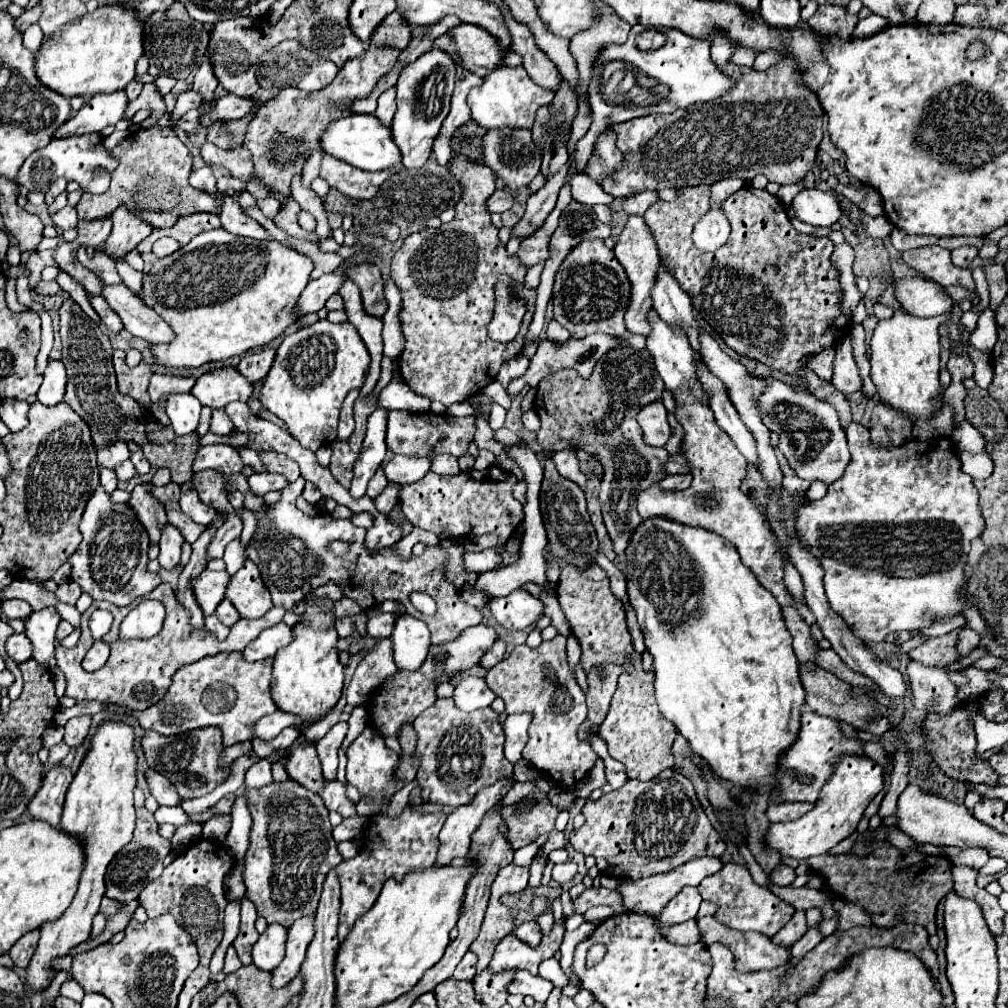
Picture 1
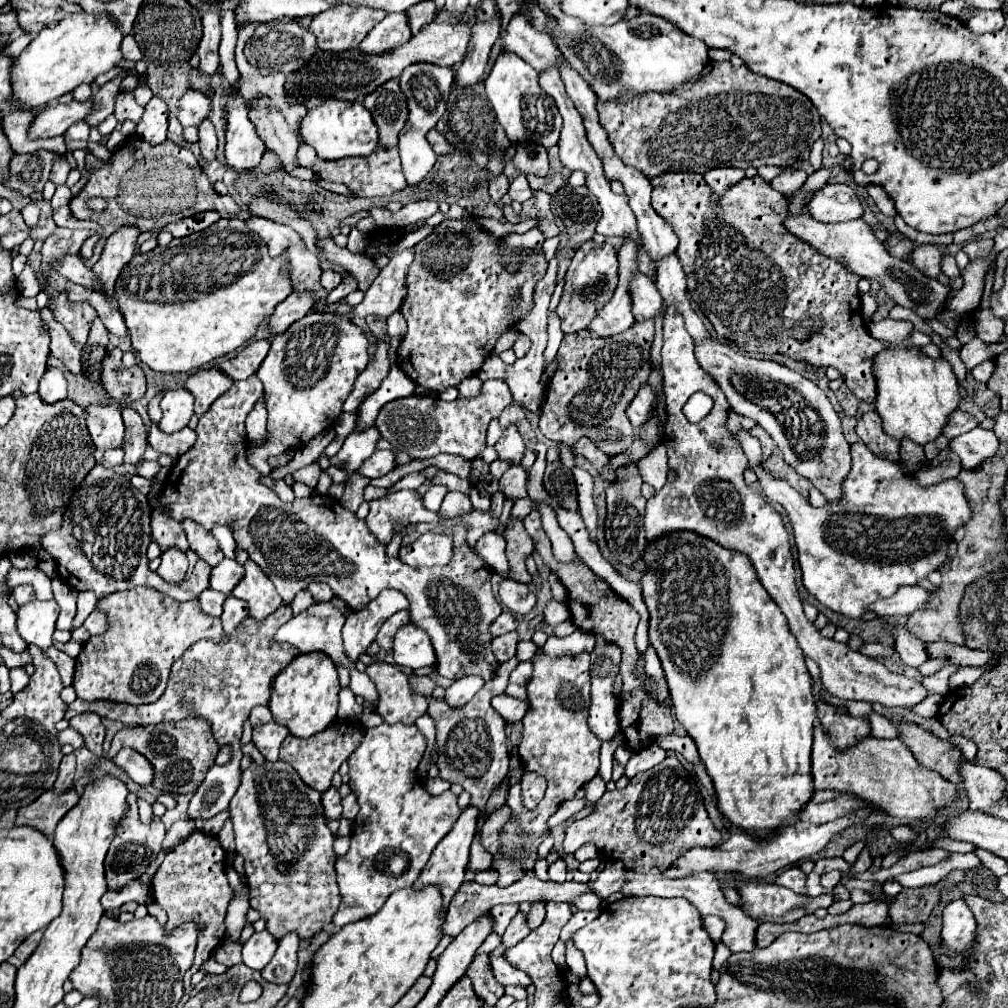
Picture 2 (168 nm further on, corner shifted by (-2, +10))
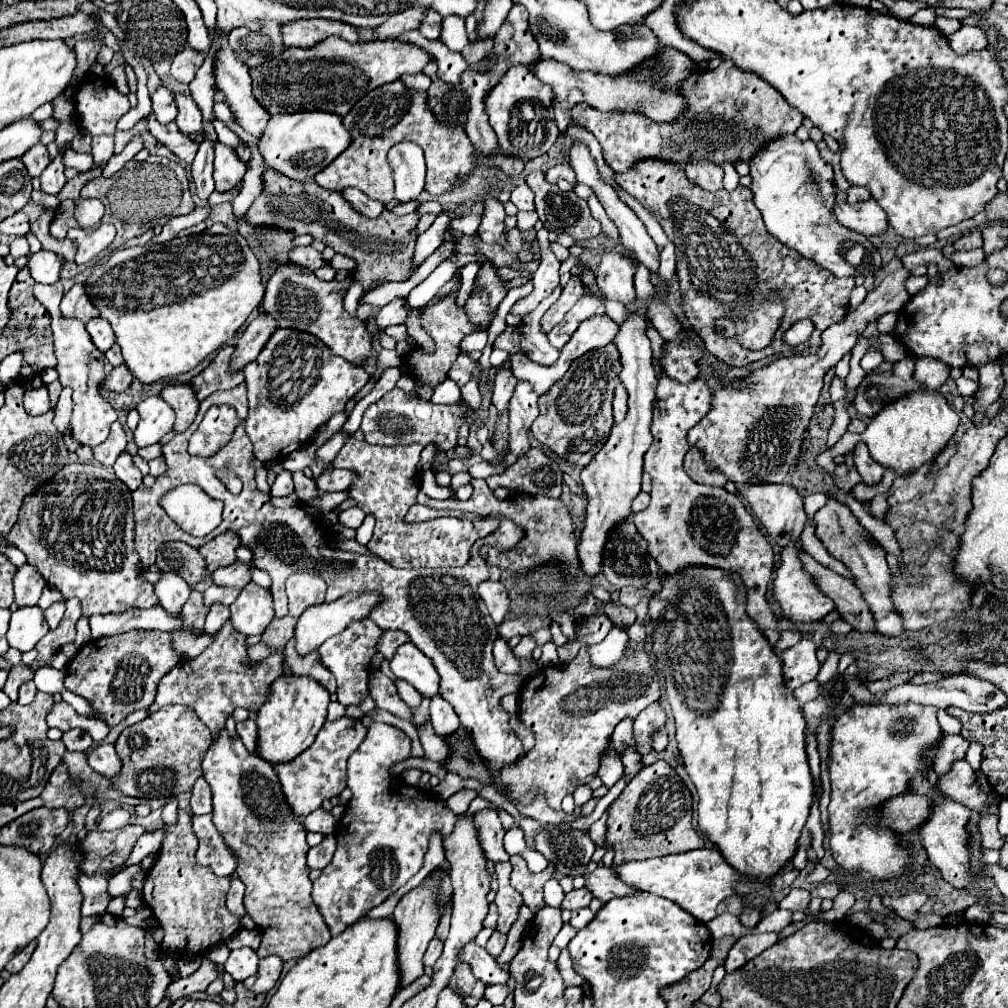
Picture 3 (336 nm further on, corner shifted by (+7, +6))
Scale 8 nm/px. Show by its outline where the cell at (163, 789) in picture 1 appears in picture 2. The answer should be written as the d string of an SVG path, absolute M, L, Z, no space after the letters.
M123 747L115 759L113 759L135 783L139 785L151 785L153 781L153 765L149 765L147 757L141 757L141 753L137 753L135 749Z

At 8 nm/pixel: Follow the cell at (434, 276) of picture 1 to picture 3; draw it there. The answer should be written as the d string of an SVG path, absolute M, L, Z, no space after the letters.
M450 295L446 297L444 301L440 301L438 305L432 305L432 307L424 307L420 309L420 321L422 321L422 327L432 335L432 339L436 341L436 351L434 353L426 353L422 349L412 349L404 361L408 365L408 371L422 379L422 383L430 385L430 387L436 387L438 383L442 383L446 377L448 377L448 371L450 371L450 365L456 361L458 353L460 353L460 341L464 335L468 333L474 333L476 331L476 325L470 323L468 315L464 309L458 309L456 307L456 295Z

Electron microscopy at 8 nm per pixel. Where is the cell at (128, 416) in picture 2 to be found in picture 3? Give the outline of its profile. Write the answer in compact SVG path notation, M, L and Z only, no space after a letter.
M116 421L110 429L108 439L98 447L94 447L94 461L104 467L112 467L124 449L126 449L126 433L124 433L124 427Z

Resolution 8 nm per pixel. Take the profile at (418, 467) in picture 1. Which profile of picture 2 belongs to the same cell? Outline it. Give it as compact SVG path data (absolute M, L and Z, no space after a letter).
M381 449L381 451L375 451L373 457L369 457L359 473L365 475L365 477L381 477L381 475L387 475L389 471L393 471L397 467L397 459L395 459L395 453L391 449Z

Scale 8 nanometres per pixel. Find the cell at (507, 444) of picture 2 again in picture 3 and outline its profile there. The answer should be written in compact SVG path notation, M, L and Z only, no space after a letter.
M498 370L494 381L492 404L499 412L504 412L508 409L509 400L516 384L517 379L510 370Z

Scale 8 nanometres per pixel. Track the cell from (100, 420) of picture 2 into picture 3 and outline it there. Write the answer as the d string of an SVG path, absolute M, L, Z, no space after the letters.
M50 283L50 285L34 285L34 297L48 309L50 317L52 317L52 337L54 337L54 353L58 359L56 371L60 375L60 385L62 387L70 387L72 399L74 399L74 409L72 409L72 437L80 443L80 445L100 445L102 441L106 441L110 425L116 421L116 409L100 395L100 385L106 377L104 373L104 353L100 353L88 331L86 325L82 321L76 319L64 319L60 313L60 299L64 295L62 283Z

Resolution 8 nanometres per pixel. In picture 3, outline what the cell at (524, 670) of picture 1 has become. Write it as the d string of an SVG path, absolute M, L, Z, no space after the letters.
M632 623L628 629L630 653L616 665L604 669L590 663L588 647L584 645L578 657L560 667L546 667L534 679L526 681L520 693L520 719L536 735L536 747L518 763L504 767L502 781L510 787L510 797L526 805L536 789L546 791L548 805L560 809L566 793L572 791L570 777L584 779L598 773L614 727L622 719L636 719L650 703L660 701L660 679L646 653L646 627Z

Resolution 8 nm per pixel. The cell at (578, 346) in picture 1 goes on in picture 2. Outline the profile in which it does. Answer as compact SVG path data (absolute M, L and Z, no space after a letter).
M493 379L483 383L481 395L475 399L457 397L455 401L447 403L431 395L413 395L391 401L381 409L375 423L381 431L381 437L399 451L405 451L411 459L421 461L439 453L455 453L465 459L473 459L487 447L485 437L489 421L499 417L509 403L513 403L509 385L505 385L501 379Z

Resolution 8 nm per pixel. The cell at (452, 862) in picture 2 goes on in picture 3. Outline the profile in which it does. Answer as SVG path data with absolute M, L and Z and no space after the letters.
M428 877L420 887L408 891L394 909L394 923L396 923L396 929L398 929L396 949L398 949L398 961L400 961L400 979L402 979L400 985L402 985L402 989L408 987L412 981L416 981L424 973L422 955L424 955L424 949L428 947L428 943L432 941L432 937L436 933L436 927L438 927L438 919L440 919L438 917L436 891L434 891L436 885L438 885L438 881Z

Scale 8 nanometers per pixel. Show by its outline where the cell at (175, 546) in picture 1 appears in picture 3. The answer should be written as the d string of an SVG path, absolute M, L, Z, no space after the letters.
M162 573L160 581L154 585L154 589L156 589L156 595L158 595L164 611L172 617L178 617L182 613L184 603L190 597L190 585L176 573Z

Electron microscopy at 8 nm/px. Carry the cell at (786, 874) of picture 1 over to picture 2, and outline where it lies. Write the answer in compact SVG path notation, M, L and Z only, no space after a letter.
M791 865L787 869L783 869L777 879L775 879L777 885L783 885L783 887L789 887L793 889L795 893L805 893L805 873L797 867L797 865Z

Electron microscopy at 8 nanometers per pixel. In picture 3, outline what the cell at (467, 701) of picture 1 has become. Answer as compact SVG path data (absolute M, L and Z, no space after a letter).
M442 695L432 697L430 703L430 715L432 715L432 727L436 735L448 737L448 733L454 733L460 727L460 721L456 711L448 701L442 699Z

